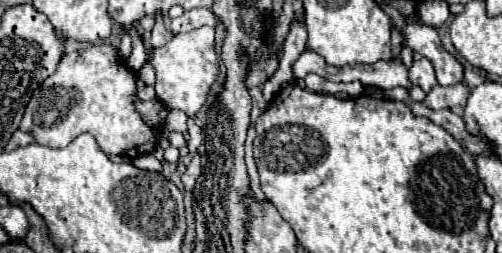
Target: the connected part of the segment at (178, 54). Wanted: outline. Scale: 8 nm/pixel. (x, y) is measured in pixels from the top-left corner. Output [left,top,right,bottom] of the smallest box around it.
[149,27,219,117]

